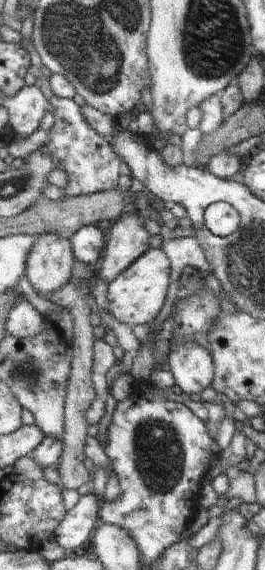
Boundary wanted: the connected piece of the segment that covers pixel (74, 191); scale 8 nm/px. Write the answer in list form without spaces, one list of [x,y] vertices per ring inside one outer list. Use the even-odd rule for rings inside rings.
[[[53,96],[49,102],[54,114],[54,124],[49,130],[48,143],[44,146],[55,161],[55,166],[66,172],[68,184],[62,189],[66,197],[91,195],[109,191],[119,186],[122,161],[113,153],[111,144],[83,120],[78,102]]]

